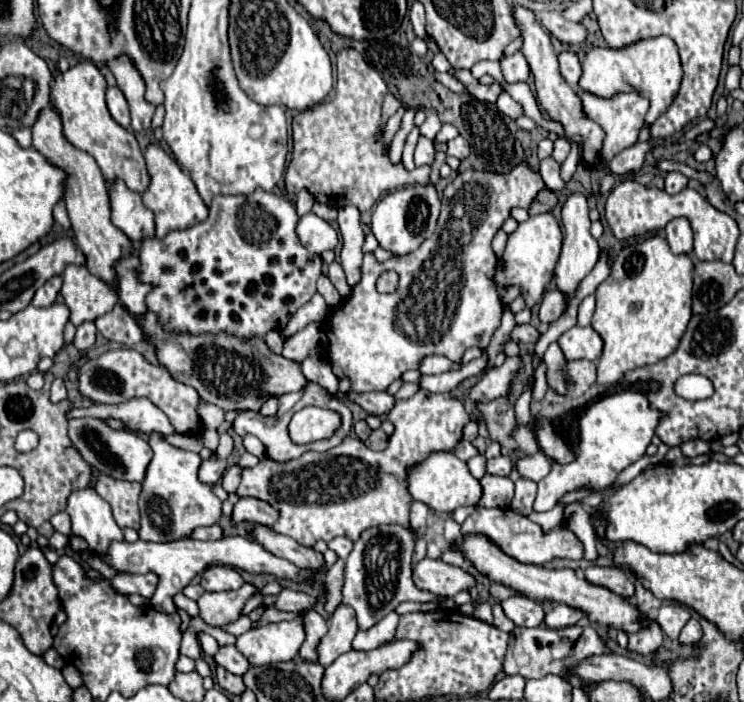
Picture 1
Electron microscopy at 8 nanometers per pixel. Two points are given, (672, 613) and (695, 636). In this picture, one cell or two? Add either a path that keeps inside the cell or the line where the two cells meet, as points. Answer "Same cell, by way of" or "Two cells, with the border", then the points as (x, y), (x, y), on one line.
Two cells, with the border (677, 642), (679, 636), (681, 635), (681, 630), (683, 630), (683, 628), (687, 625), (687, 622), (689, 622), (689, 620), (692, 617)

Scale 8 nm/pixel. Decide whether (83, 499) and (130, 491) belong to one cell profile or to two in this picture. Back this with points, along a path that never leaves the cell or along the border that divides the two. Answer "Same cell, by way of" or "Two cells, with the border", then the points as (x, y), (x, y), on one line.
Two cells, with the border (91, 485), (95, 492), (109, 503), (115, 517), (115, 522), (122, 529)

